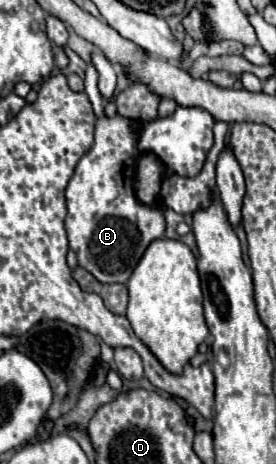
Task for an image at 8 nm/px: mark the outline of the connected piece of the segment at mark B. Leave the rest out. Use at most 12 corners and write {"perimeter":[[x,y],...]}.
{"perimeter":[[96,120],[66,186],[66,232],[100,284],[164,236],[134,192],[144,120]]}

